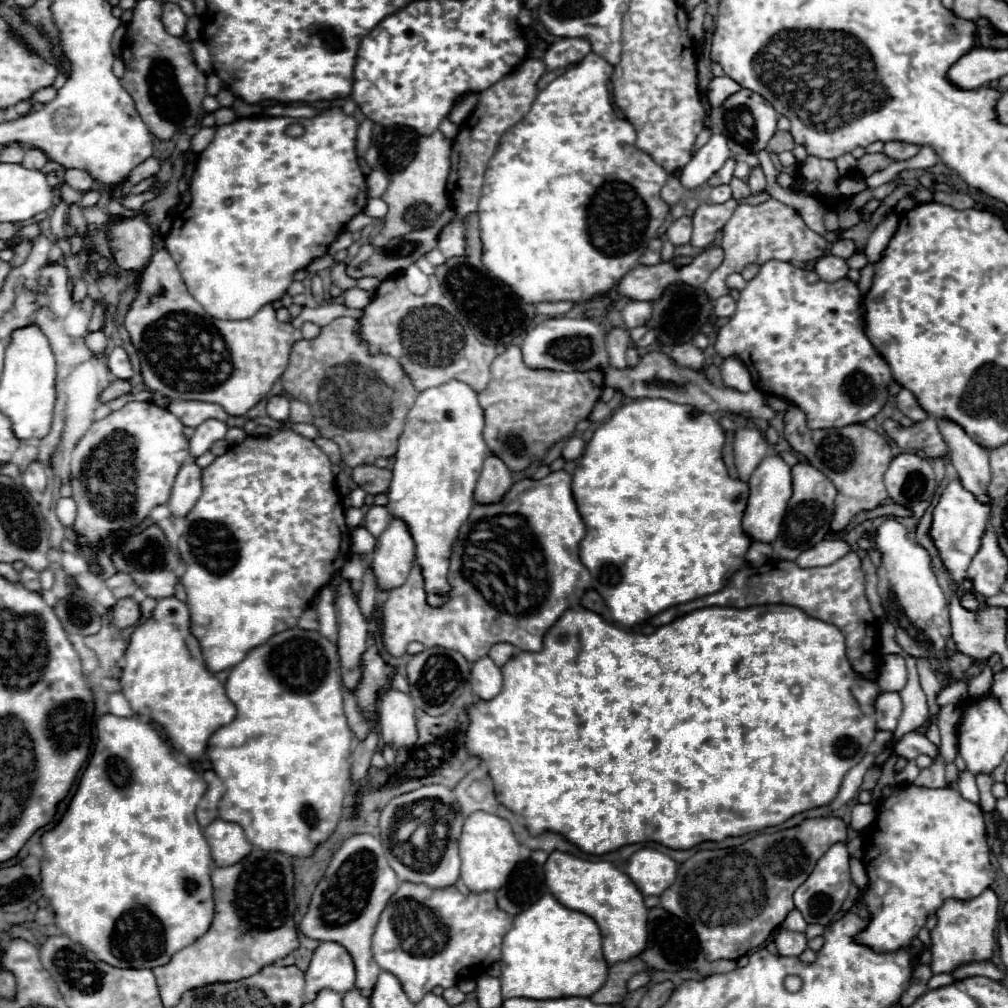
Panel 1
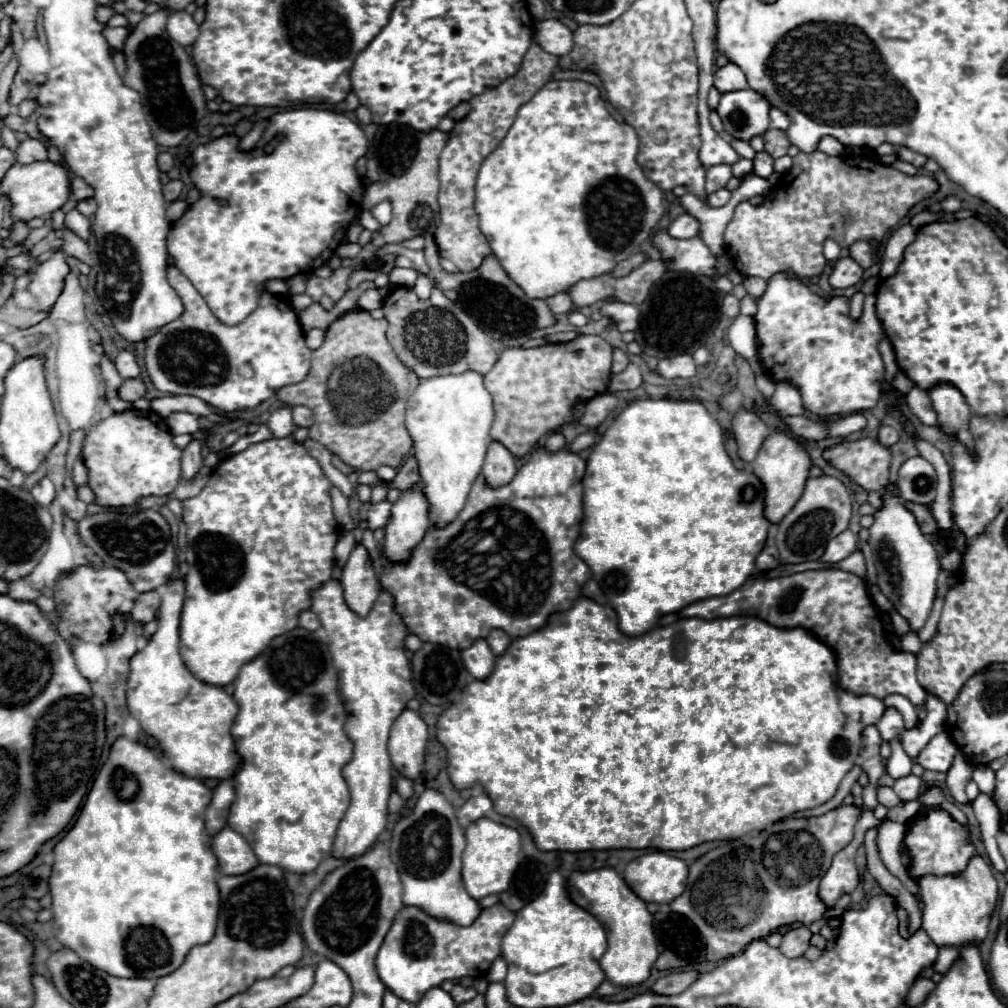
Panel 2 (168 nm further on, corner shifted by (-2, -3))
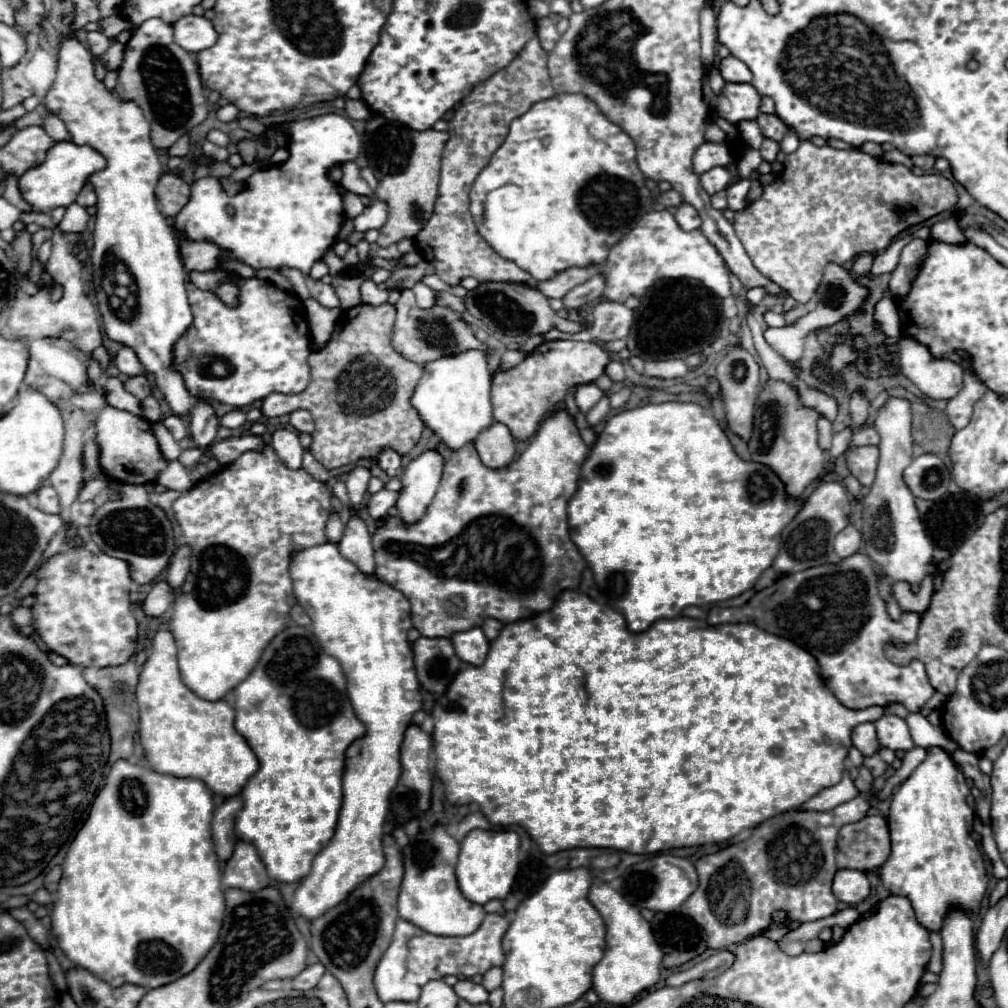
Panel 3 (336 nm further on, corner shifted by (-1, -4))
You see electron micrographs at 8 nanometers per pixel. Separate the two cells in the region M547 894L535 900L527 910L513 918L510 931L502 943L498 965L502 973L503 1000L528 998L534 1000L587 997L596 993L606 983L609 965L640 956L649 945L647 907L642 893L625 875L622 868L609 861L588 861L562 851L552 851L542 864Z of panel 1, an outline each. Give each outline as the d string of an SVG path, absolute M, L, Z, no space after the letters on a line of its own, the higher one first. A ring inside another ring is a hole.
M552 851L542 864L547 890L561 905L594 919L602 936L602 952L609 965L640 956L649 945L647 907L642 893L622 868L609 861L588 861Z
M548 891L513 918L511 929L504 937L498 962L502 965L498 976L503 1000L589 998L608 978L609 963L602 952L602 936L592 917L564 907Z

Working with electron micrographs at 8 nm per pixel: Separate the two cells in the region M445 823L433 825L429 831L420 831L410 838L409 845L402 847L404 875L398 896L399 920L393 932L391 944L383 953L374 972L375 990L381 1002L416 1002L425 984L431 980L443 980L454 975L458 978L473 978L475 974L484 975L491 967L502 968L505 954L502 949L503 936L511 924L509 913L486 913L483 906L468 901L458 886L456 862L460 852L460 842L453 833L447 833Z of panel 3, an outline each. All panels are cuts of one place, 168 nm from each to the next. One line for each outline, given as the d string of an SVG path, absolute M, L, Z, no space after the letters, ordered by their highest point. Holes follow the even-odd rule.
M445 823L433 825L429 831L420 831L410 838L409 845L402 847L404 875L398 896L400 918L411 921L432 935L465 936L474 933L486 917L483 906L468 901L458 886L456 862L460 852L460 842L453 833L447 833Z
M486 913L484 921L474 933L465 936L441 936L427 933L411 921L399 918L391 944L375 968L377 996L383 1004L390 1001L416 1002L428 981L443 980L450 975L470 979L475 974L484 975L491 967L502 968L505 961L502 940L511 921L509 913Z

